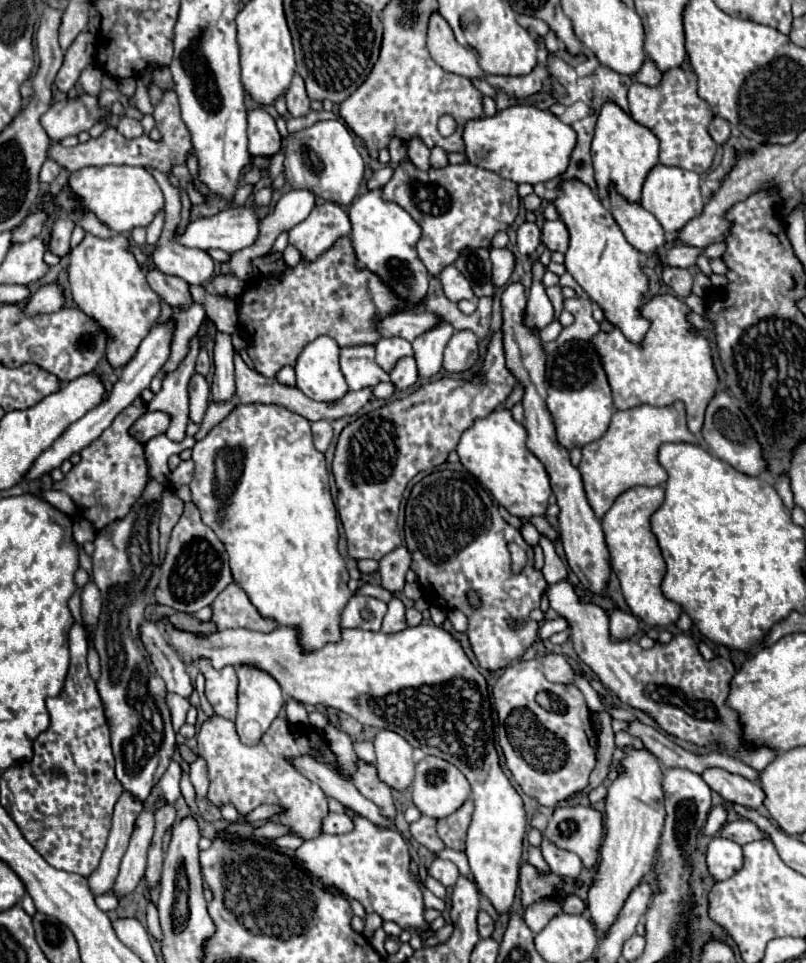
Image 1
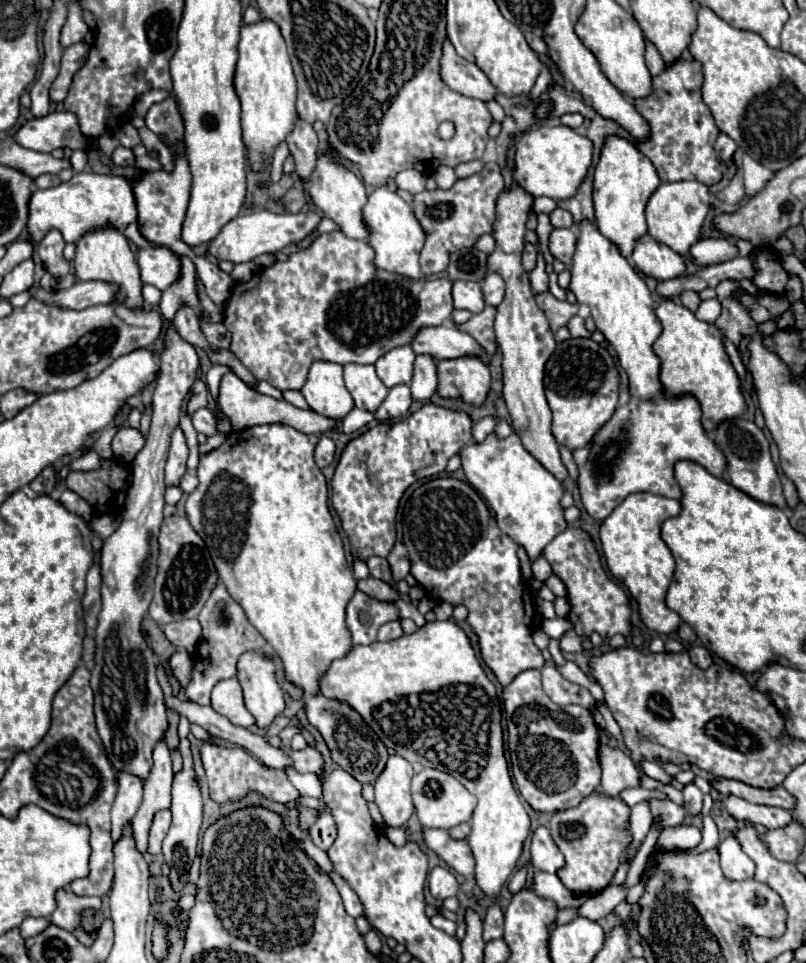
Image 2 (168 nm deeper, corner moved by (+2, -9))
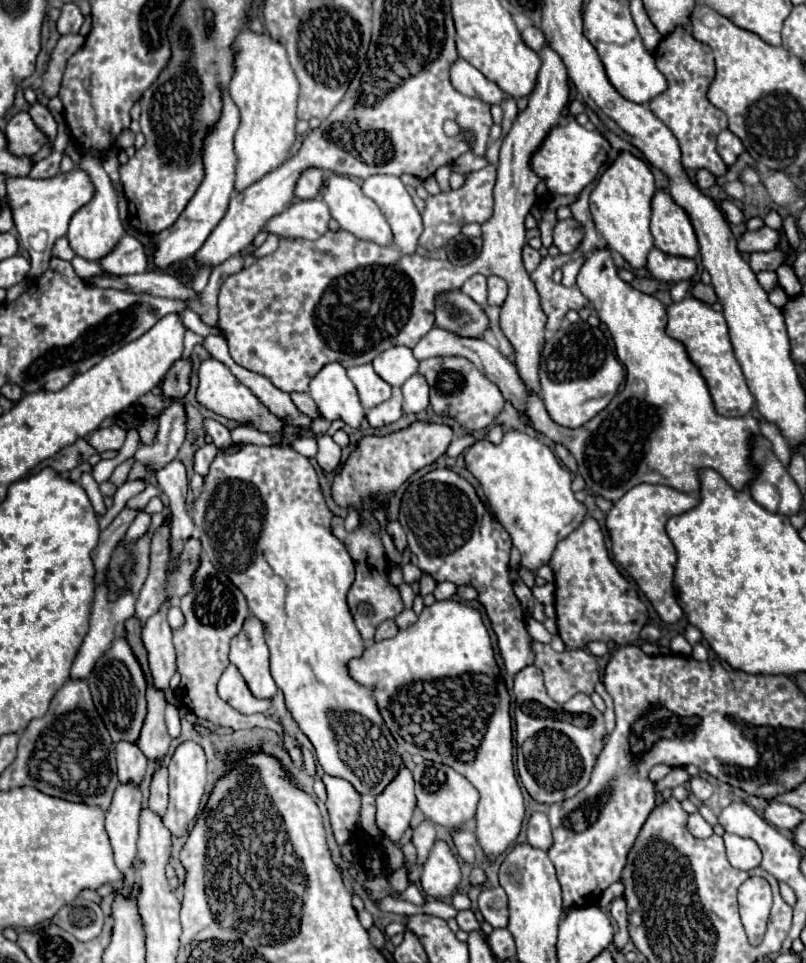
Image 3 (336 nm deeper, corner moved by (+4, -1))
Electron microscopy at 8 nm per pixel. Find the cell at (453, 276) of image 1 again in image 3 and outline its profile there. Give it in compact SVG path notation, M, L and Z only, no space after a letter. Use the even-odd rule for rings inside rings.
M483 274L471 276L471 278L463 284L461 290L463 290L467 296L471 296L477 304L481 304L481 306L487 304L487 278L485 278Z

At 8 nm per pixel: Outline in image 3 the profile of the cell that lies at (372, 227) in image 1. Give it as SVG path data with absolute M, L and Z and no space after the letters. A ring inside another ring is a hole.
M369 176L363 180L363 194L369 196L385 214L393 236L395 246L405 254L411 254L417 248L417 240L423 232L421 214L417 212L411 194L397 176Z

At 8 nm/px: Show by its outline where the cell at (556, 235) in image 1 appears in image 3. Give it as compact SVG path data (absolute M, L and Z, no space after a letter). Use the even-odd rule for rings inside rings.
M567 218L567 220L559 220L557 226L555 226L555 232L553 232L553 238L555 238L555 246L563 252L563 254L569 254L573 250L579 248L581 240L585 236L585 230L583 226L573 220L573 218Z

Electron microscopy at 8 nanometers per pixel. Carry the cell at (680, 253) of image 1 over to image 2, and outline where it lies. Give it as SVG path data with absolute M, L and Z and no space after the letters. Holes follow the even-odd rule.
M707 238L707 240L699 240L697 244L693 244L689 248L689 258L693 260L693 264L697 266L709 266L709 264L717 264L717 262L725 262L737 256L737 248L735 244L731 244L725 238Z

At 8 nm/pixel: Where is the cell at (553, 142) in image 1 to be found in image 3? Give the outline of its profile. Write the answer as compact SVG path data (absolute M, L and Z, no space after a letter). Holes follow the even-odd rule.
M577 120L567 122L567 126L555 126L549 136L543 140L537 154L531 158L531 168L547 184L551 194L579 194L589 186L601 172L601 166L607 162L609 142L597 130L583 128Z

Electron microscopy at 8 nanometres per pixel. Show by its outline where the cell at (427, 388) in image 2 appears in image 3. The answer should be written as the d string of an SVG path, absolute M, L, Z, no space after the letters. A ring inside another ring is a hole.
M421 374L411 376L403 386L403 412L405 414L419 414L429 406L429 386Z

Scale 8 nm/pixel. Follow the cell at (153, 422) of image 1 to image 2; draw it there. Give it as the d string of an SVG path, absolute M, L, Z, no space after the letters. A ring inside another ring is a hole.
M121 426L113 438L113 454L121 462L131 462L143 446L145 446L145 436L131 426Z

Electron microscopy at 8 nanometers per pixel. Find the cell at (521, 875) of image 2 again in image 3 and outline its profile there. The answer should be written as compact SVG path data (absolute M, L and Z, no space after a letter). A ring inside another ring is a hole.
M501 886L483 890L479 894L479 910L493 928L505 928L509 919L508 897L505 890Z

